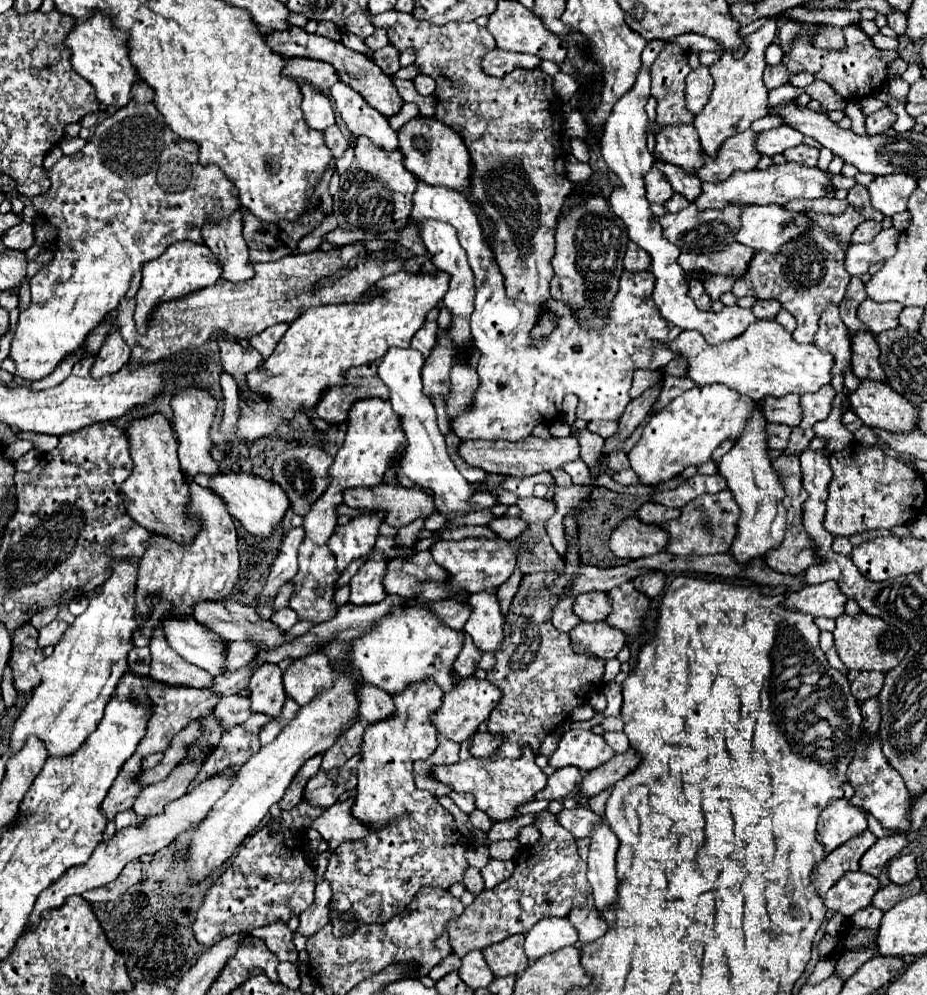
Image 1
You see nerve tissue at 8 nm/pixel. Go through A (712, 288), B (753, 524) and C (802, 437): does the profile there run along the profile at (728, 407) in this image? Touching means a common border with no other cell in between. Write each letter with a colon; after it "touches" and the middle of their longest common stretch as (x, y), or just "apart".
A: apart
B: touches (746, 425)
C: apart

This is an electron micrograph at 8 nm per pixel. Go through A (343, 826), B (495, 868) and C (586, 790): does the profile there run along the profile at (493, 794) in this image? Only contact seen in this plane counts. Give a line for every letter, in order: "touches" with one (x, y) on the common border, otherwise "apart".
A: apart
B: apart
C: apart

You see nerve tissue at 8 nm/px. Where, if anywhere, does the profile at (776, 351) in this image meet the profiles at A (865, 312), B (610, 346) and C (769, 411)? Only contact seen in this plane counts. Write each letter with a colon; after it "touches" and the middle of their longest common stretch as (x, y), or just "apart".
A: apart
B: touches (670, 342)
C: touches (779, 396)

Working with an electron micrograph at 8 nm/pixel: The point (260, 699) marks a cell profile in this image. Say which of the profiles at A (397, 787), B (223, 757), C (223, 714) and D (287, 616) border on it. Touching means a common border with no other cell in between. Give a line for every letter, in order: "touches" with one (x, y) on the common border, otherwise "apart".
A: apart
B: touches (263, 713)
C: touches (249, 704)
D: apart

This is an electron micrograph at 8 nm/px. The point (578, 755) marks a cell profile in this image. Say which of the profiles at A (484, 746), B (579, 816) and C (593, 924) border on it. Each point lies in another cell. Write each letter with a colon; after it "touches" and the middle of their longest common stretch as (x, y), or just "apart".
A: apart
B: apart
C: apart

